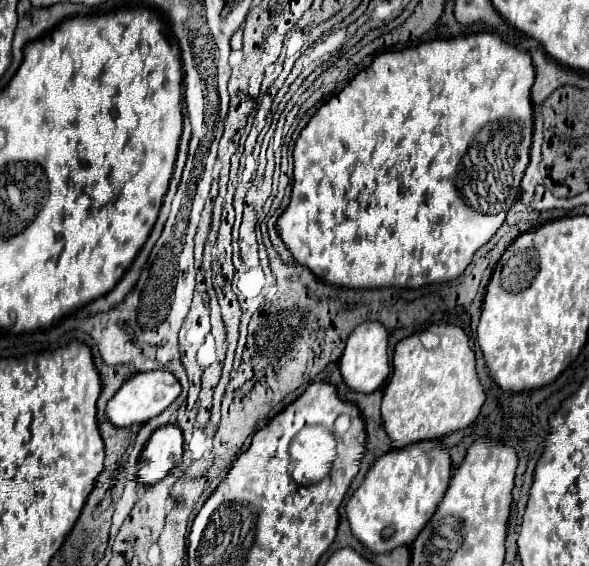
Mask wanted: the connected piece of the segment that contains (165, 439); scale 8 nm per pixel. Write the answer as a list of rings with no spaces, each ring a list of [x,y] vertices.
[[[167,424],[153,432],[151,440],[139,454],[137,462],[137,476],[135,480],[139,484],[151,486],[157,480],[165,478],[165,474],[179,464],[179,458],[183,454],[183,434],[177,426]]]

